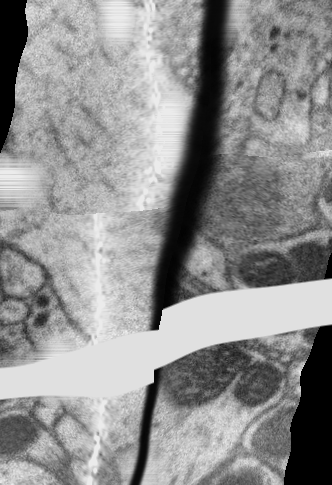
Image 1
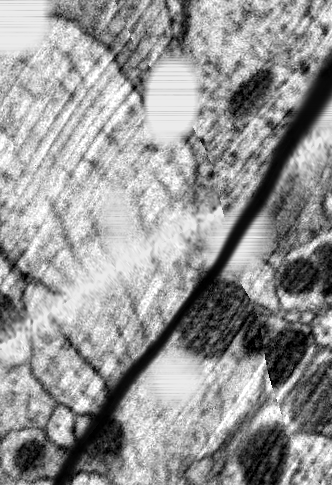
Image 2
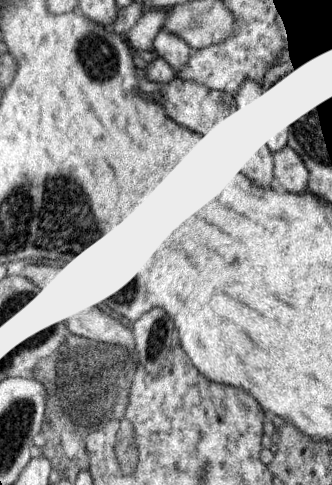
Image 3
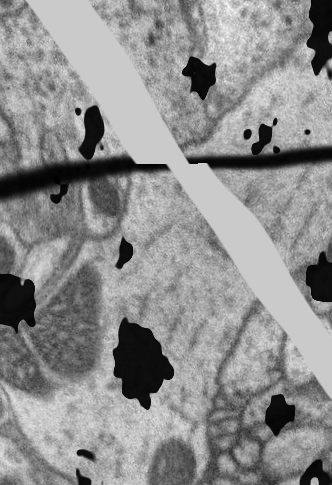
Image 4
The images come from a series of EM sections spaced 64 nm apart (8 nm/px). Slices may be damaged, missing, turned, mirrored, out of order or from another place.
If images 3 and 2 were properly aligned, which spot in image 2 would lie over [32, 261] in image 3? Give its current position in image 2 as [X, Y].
[271, 315]

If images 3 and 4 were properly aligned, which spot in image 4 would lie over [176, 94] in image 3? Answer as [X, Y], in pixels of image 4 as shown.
[231, 400]

